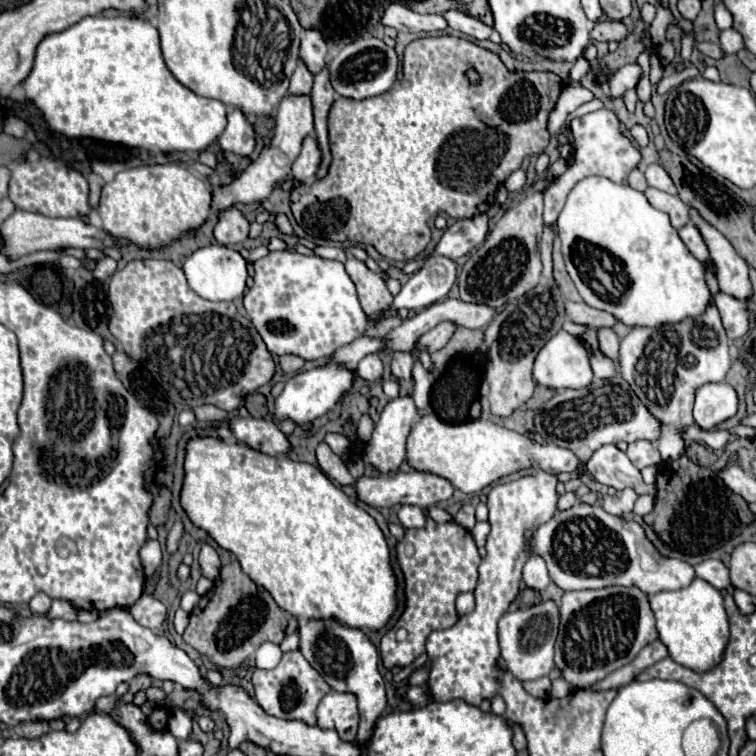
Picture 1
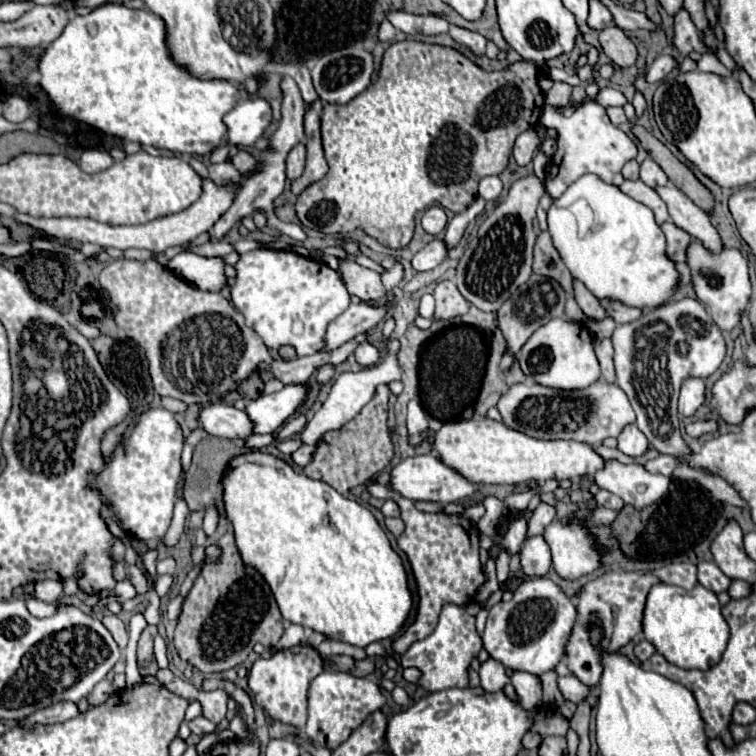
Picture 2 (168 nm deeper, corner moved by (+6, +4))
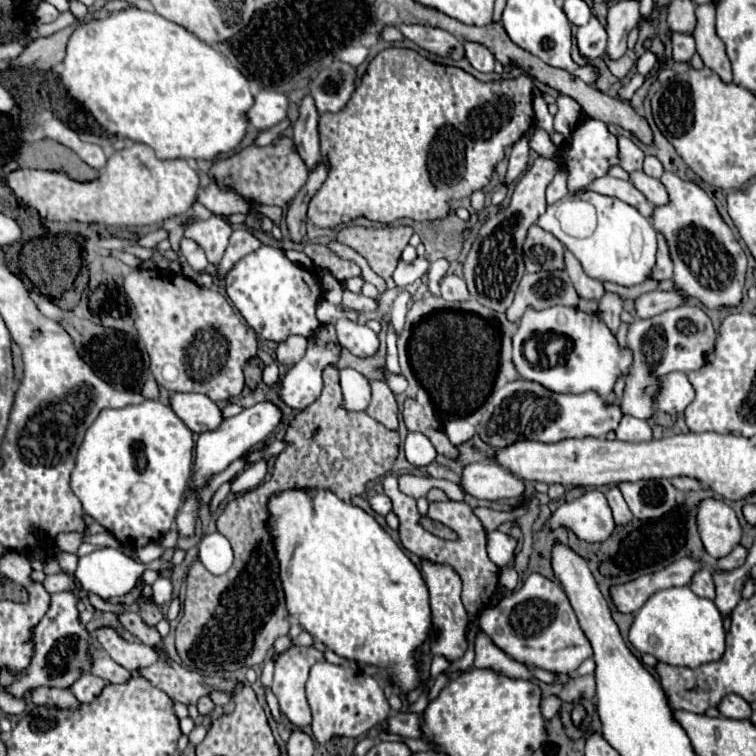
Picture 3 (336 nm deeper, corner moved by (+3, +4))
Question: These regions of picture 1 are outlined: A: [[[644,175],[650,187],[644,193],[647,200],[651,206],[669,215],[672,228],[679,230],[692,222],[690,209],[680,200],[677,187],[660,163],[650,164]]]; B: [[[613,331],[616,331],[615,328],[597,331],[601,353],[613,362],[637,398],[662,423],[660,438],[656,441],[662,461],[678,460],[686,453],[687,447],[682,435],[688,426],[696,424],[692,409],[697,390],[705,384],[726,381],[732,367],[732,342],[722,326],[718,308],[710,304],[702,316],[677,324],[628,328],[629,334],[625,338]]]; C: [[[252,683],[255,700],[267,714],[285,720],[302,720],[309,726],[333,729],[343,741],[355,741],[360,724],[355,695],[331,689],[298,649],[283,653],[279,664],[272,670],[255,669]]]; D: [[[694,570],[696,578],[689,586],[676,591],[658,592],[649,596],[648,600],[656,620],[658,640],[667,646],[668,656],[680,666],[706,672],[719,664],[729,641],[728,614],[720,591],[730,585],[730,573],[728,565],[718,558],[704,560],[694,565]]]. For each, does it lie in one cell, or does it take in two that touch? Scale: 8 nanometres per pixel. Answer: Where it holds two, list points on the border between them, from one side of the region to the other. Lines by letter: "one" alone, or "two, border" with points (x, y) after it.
A: two, border (650, 187), (656, 187), (677, 195)
B: two, border (621, 336), (618, 348), (618, 368)
C: two, border (331, 689), (317, 704), (315, 710), (316, 724)
D: two, border (696, 577), (702, 577), (720, 590)

